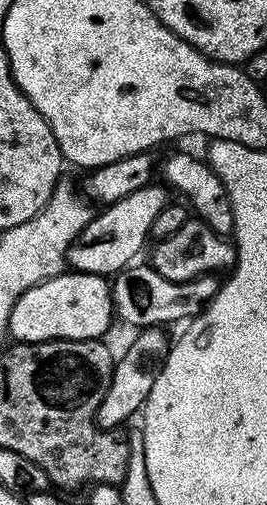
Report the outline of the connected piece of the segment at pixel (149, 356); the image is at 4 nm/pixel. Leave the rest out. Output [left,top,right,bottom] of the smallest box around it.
[96,326,172,431]

